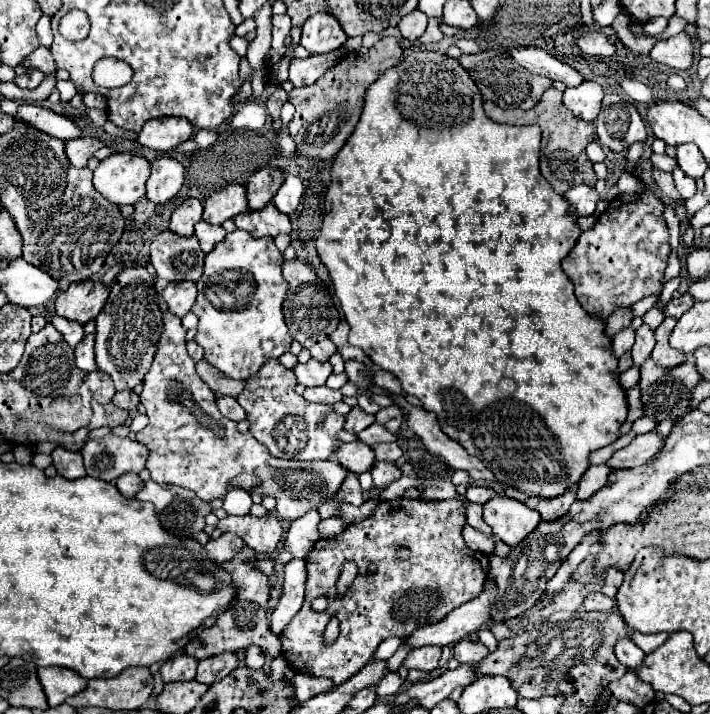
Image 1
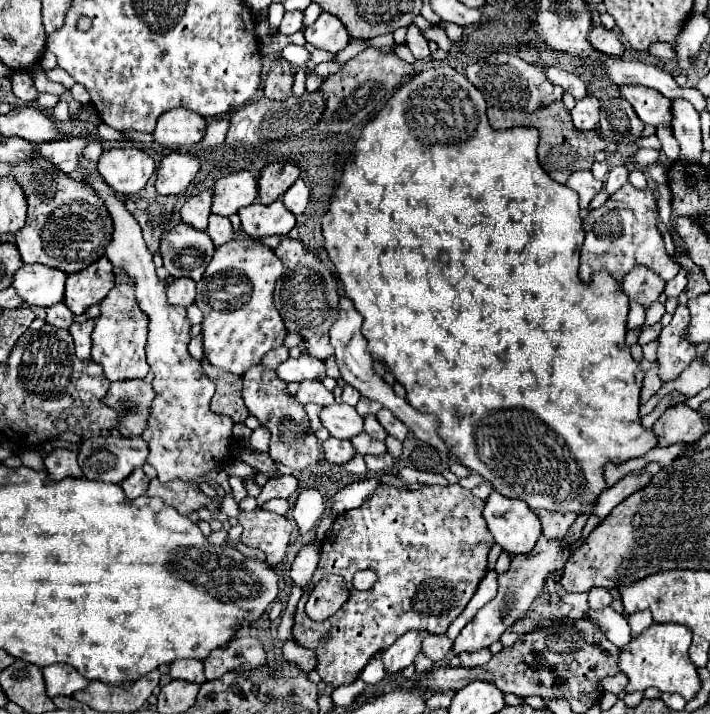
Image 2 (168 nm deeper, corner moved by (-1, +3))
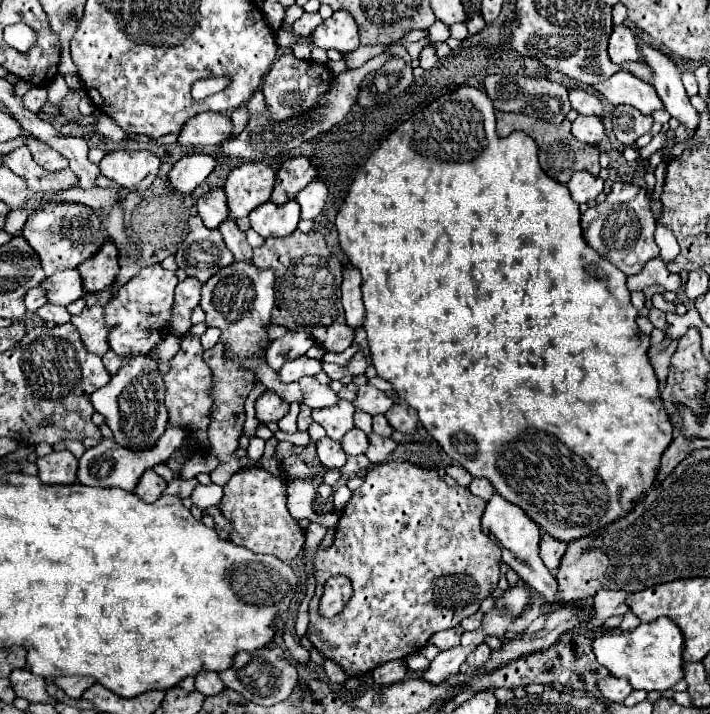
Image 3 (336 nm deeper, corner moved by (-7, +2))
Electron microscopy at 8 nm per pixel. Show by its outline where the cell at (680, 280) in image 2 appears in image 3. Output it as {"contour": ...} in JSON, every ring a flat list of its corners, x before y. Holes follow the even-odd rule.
{"contour":[[657,224,654,237,664,263,672,262,680,252,679,244,672,231]]}

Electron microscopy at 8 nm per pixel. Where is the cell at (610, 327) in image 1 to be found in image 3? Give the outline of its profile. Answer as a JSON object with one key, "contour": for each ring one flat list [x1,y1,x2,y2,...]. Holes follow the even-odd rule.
{"contour":[[657,256,653,260,649,260,639,274,627,278,629,290,643,290,645,286,651,286,651,284,661,284,667,290,677,290,681,286,681,278,677,274,667,272,661,256]]}

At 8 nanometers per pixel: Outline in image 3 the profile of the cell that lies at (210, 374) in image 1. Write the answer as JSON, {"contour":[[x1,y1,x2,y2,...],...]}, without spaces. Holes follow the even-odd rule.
{"contour":[[215,344,211,350,207,350,203,354,203,358,213,374,213,386,211,386,213,406,211,406,211,424,207,430,209,442,211,442,209,452,221,460,219,466,211,472,211,480,219,486,225,486,229,482,229,478,241,468,239,458,233,452,237,450,239,436,243,434,243,422,245,422,243,402,249,396,249,392,253,390,257,378,255,378,253,370,245,370,245,366,237,366,237,362,229,362,229,358,225,358,225,346,221,346,221,344]]}

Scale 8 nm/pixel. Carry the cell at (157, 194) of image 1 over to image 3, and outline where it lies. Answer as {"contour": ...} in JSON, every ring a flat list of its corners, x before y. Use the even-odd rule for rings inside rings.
{"contour":[[191,154,183,156,179,162,173,164,169,174,169,184,179,190,191,194,215,168,215,158,207,154]]}

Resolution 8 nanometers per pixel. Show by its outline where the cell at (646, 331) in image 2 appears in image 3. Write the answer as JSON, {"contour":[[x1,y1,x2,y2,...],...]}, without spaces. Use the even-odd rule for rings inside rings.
{"contour":[[651,308,649,310,649,322,653,322,653,326,655,328,659,328,659,330,667,330,667,320,665,320,665,312,661,312,661,310,657,310,657,308]]}

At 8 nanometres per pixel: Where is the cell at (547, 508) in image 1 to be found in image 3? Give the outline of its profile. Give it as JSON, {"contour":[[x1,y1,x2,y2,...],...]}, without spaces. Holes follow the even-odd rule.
{"contour":[[543,534,541,544,539,544,539,556,541,556,541,560,545,562,545,566,547,566,547,570,551,574,559,568,559,560,563,558,565,550,567,550,567,544,565,542,559,542,553,536]]}

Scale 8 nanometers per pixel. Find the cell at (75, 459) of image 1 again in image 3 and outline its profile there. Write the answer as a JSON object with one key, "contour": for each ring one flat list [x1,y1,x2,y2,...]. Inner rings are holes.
{"contour":[[51,452,43,458,37,458,39,480,43,484,73,484,77,480,77,458,69,452]]}

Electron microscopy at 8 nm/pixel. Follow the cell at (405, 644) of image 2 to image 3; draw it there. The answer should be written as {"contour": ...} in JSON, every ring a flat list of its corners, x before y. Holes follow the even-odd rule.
{"contour":[[391,660,373,670,373,680,377,686,391,686,405,678,407,666,401,660]]}

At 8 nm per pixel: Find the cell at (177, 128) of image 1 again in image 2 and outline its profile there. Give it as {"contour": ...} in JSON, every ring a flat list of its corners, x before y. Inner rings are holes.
{"contour":[[171,109,163,113,153,129,155,143,163,147,183,147,183,145,195,145,205,135,207,121,187,109]]}

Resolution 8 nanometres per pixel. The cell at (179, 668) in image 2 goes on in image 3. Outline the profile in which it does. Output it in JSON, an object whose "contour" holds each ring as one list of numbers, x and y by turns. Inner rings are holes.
{"contour":[[199,672,195,678,195,690,203,696,213,696,221,694,221,690,225,690,225,684,221,682,217,672]]}

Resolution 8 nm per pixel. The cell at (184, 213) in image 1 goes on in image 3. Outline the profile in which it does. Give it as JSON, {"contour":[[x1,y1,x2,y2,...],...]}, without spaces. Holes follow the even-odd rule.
{"contour":[[215,188,205,196,201,196,197,202,197,212,203,218,205,226,219,228,219,224,229,218,229,208,227,208,227,198,223,188]]}

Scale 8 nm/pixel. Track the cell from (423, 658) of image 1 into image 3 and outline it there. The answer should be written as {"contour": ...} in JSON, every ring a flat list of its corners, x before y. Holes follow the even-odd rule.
{"contour":[[453,626,453,628,449,628,449,630,443,630,443,632,433,634,431,644,435,644,439,650,453,648,453,646,457,646,457,644,459,644,459,640,461,640,461,634,463,634,463,632,465,632,465,630,463,630,461,626]]}

